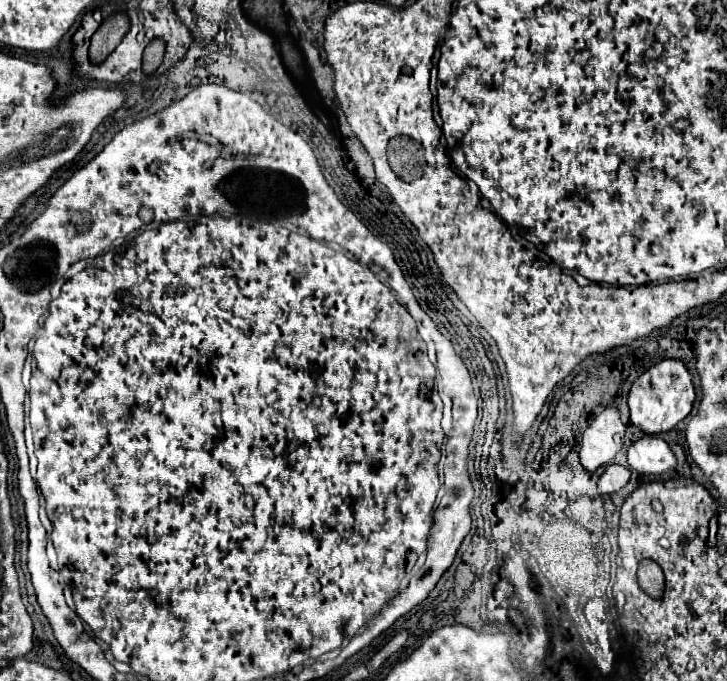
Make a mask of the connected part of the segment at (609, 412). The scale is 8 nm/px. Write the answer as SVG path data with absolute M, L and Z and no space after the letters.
M603 409L583 433L579 449L581 465L587 471L597 471L599 467L607 465L623 447L623 435L625 425L621 421L619 409Z

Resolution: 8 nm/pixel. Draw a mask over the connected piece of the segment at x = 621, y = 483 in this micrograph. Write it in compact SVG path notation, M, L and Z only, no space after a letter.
M607 465L605 473L599 477L599 493L601 495L609 495L609 493L615 493L617 489L625 487L629 483L629 477L631 477L631 471L623 465Z

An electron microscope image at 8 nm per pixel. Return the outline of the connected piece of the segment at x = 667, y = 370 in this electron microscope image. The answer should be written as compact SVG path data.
M665 359L645 371L629 391L629 409L631 409L631 423L639 427L643 433L663 433L673 429L679 421L683 421L695 403L695 387L689 369L683 361Z

